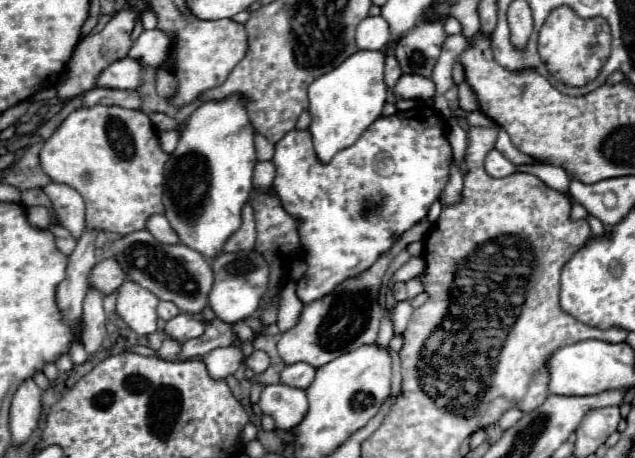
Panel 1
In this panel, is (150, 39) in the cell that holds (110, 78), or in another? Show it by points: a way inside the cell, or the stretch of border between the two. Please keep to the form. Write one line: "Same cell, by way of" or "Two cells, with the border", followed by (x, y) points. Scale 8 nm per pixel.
Two cells, with the border (127, 57), (130, 57), (134, 60), (138, 60), (138, 62), (141, 62), (141, 65), (143, 66)

